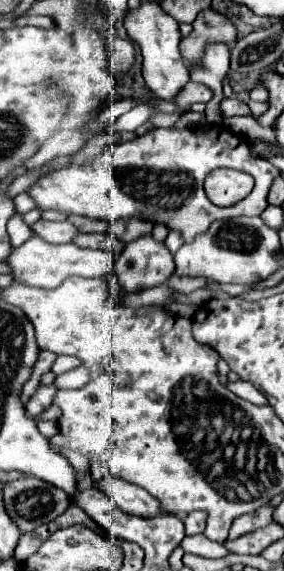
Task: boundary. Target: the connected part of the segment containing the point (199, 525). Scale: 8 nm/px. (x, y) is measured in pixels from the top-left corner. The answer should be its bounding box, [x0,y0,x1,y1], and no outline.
[185,512,207,534]

